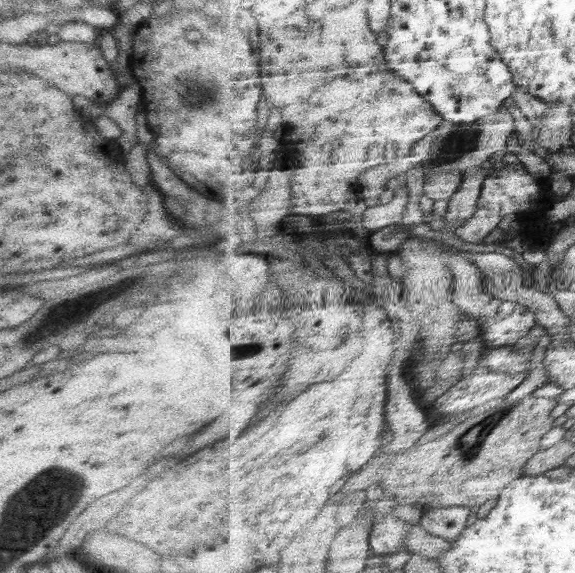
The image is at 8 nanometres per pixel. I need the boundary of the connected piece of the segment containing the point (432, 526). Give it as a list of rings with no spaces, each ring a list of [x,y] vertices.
[[[465,506],[435,508],[420,519],[420,524],[427,532],[449,542],[455,542],[461,536],[461,532],[467,528],[469,516],[473,512],[474,510]]]

